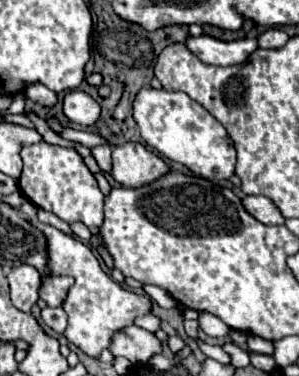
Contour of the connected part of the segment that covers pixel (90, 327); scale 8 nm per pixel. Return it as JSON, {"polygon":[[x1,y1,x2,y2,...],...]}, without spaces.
{"polygon":[[29,220,29,222,37,230,41,230,43,236,47,238,49,272,53,276,71,276,75,280,75,284,69,288,69,292,61,304,69,316,69,324,63,332,65,338,71,344,77,344,77,348,81,352,85,352,87,356,99,360,101,350,111,348,111,340,113,340,115,332,131,326,137,316,151,312,151,298,147,294,135,294,135,292,123,288,121,284,117,284,113,278,109,278,101,270,99,260,95,258,91,248,85,246,83,242,79,242,77,238,67,236,67,234,59,232,57,228,43,224,39,220]]}

